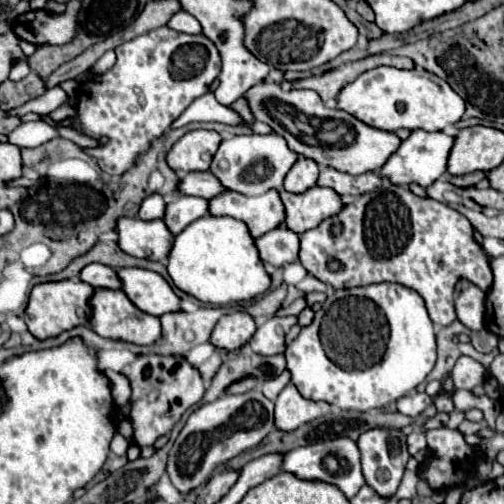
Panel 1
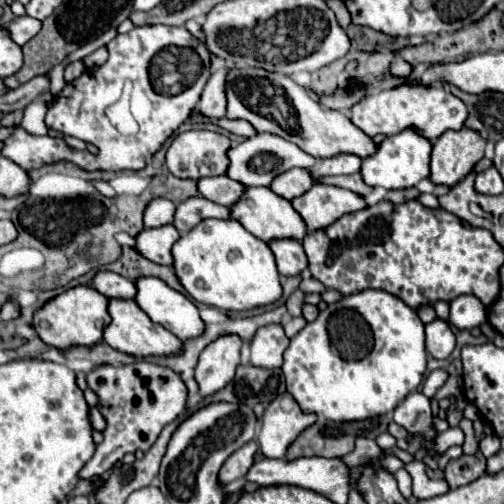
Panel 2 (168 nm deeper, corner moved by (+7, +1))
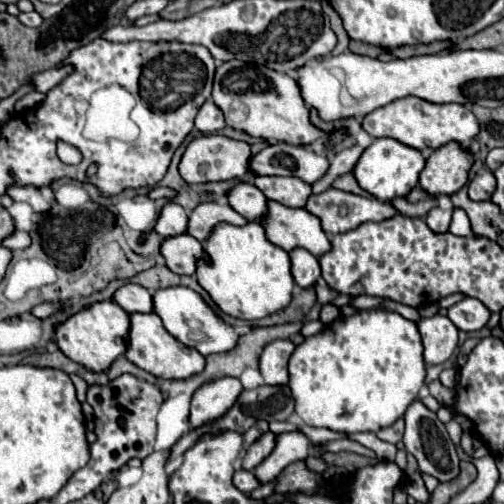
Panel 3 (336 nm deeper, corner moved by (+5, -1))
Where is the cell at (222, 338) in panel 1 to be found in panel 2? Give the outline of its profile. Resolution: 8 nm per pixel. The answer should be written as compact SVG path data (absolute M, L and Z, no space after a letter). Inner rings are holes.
M220 334L216 342L210 342L202 350L196 366L200 396L214 394L234 378L234 370L240 364L240 348L242 338L238 334Z

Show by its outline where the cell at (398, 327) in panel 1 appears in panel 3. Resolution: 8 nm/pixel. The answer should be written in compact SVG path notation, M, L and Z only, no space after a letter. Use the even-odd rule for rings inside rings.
M360 310L354 316L334 320L320 334L310 336L300 346L296 346L288 370L288 386L296 402L296 414L302 418L302 422L344 434L378 432L380 428L392 426L404 416L406 408L418 400L418 392L426 376L422 342L416 324L388 310Z

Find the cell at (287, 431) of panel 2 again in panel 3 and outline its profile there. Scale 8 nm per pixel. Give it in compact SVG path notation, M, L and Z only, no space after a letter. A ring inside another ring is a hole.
M300 432L280 434L276 436L276 448L272 454L254 468L254 476L258 476L260 484L272 482L288 464L296 460L304 460L310 452L310 440Z

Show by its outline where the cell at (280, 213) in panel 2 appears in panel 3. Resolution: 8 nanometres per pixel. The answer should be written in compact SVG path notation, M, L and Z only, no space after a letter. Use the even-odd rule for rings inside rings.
M270 200L262 226L266 228L268 240L286 252L304 248L320 258L330 250L330 238L322 232L320 220L304 208L288 208Z

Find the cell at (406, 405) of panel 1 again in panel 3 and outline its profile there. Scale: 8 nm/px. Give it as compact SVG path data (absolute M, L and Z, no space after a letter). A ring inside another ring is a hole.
M416 400L404 414L406 432L404 432L404 444L406 450L418 460L420 472L434 476L438 482L450 482L456 480L460 474L460 458L456 454L456 448L444 428L444 424L438 420L436 412L428 410L420 400Z

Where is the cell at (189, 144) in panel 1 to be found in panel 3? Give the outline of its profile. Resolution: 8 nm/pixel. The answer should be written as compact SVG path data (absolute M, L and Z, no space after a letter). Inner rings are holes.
M218 134L200 136L188 144L188 148L180 160L180 174L190 184L242 178L248 172L250 156L252 156L252 152L246 142L238 142L238 140L232 140L226 136L218 136Z

